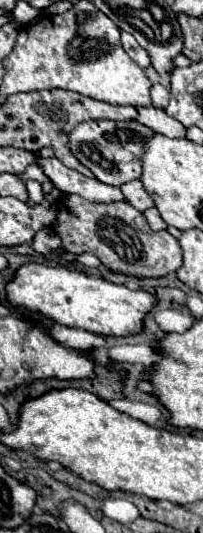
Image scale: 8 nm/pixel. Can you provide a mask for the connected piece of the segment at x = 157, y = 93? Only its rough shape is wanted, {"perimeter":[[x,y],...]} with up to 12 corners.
{"perimeter":[[152,85],[152,105],[164,109],[168,105],[168,89]]}

